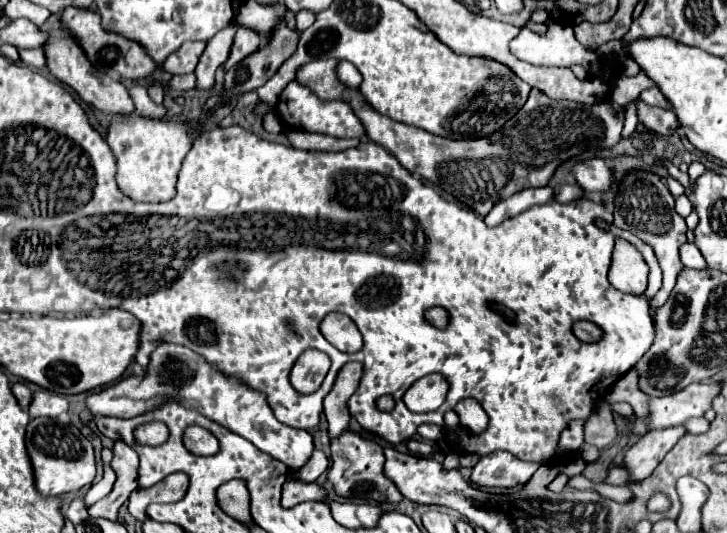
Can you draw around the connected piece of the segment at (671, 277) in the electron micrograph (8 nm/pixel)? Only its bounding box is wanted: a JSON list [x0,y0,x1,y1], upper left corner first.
[614,169,686,309]

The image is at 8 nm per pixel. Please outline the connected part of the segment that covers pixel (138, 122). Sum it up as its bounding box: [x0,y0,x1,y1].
[106,117,194,203]

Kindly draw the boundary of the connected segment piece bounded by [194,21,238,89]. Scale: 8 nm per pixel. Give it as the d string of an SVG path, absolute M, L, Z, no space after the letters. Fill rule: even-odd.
M234 21L234 25L230 25L228 29L222 29L216 37L212 37L212 41L208 41L194 71L198 77L198 89L210 89L214 85L214 73L228 59L236 29L238 29L238 23Z

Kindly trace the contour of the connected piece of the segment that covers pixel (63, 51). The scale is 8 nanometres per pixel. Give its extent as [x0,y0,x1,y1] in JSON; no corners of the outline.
[42,15,134,115]

